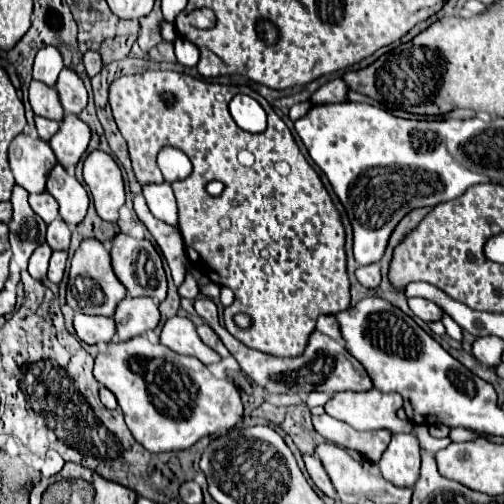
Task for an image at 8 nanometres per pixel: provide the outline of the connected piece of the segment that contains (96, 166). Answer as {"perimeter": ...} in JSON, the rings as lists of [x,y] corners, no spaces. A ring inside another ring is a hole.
{"perimeter":[[[93,151],[89,153],[89,157],[83,163],[83,179],[93,195],[95,201],[95,209],[97,215],[103,221],[117,221],[119,219],[119,209],[125,203],[125,187],[123,187],[123,177],[121,177],[121,169],[119,165],[103,151]]]}

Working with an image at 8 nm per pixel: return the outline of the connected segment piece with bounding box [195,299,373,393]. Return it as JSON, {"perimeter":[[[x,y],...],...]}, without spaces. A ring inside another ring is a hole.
{"perimeter":[[[197,299],[195,301],[195,311],[219,335],[223,345],[237,359],[243,373],[249,379],[253,379],[257,385],[267,389],[269,393],[303,393],[303,391],[339,393],[339,391],[367,391],[367,389],[373,387],[365,369],[353,357],[349,357],[347,349],[341,343],[333,341],[331,337],[327,337],[319,331],[311,333],[311,337],[307,341],[307,347],[301,355],[297,355],[297,357],[275,357],[275,355],[267,355],[267,353],[253,351],[253,349],[245,347],[225,327],[221,327],[219,321],[217,321],[217,307],[211,299]]]}

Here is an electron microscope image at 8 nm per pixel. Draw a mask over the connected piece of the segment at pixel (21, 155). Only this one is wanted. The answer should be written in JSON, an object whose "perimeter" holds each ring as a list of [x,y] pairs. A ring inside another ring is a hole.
{"perimeter":[[[25,133],[17,135],[9,145],[9,167],[15,183],[25,187],[27,193],[45,191],[47,177],[57,165],[53,149],[41,139],[33,139]]]}

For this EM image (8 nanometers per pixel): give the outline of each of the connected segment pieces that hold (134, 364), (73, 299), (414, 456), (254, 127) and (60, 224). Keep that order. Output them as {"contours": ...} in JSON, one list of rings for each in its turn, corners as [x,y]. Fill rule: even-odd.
{"contours":[[[[133,337],[125,343],[107,343],[95,357],[95,379],[105,385],[119,401],[125,423],[135,441],[151,453],[183,451],[207,435],[219,435],[243,419],[243,403],[237,387],[229,379],[217,379],[199,359],[177,355],[165,345],[151,345],[145,337]]],[[[85,239],[71,259],[71,273],[69,273],[69,285],[67,285],[67,305],[73,311],[85,313],[85,315],[111,317],[115,307],[119,305],[119,301],[125,295],[127,295],[125,287],[117,281],[117,277],[111,269],[109,251],[105,251],[105,247],[99,241]]],[[[397,433],[385,449],[379,471],[383,479],[397,487],[413,487],[419,479],[419,441],[413,433]]],[[[235,95],[229,103],[229,111],[233,121],[249,133],[261,133],[267,127],[267,115],[263,107],[251,99],[249,95]]],[[[55,219],[49,227],[47,227],[47,245],[53,251],[67,251],[69,249],[69,239],[71,239],[71,231],[65,225],[65,221]]]]}

